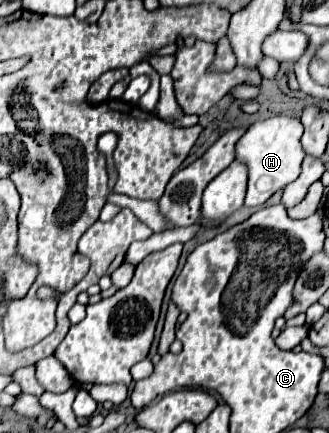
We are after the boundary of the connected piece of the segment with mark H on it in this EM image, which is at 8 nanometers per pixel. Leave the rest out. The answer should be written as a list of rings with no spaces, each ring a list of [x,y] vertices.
[[[277,115],[265,121],[257,121],[249,127],[249,131],[239,139],[237,159],[243,159],[249,167],[249,187],[245,205],[257,207],[263,205],[275,191],[283,189],[291,181],[295,181],[301,173],[301,163],[305,159],[305,151],[299,143],[303,135],[303,125],[295,117]]]

